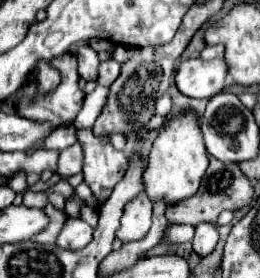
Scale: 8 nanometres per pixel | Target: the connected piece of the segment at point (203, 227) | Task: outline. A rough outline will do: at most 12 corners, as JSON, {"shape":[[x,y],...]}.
{"shape":[[197,224],[193,250],[207,256],[219,240],[215,224]]}

